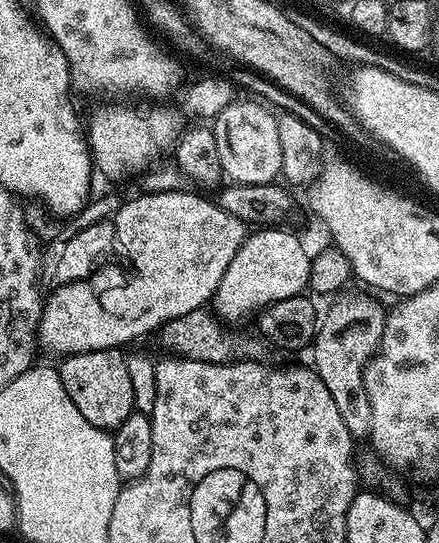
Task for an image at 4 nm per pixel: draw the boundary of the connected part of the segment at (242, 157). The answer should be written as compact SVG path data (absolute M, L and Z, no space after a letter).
M237 98L216 116L211 127L219 149L219 162L225 171L224 179L234 184L272 184L282 175L283 151L279 144L277 116L269 113L261 104Z

